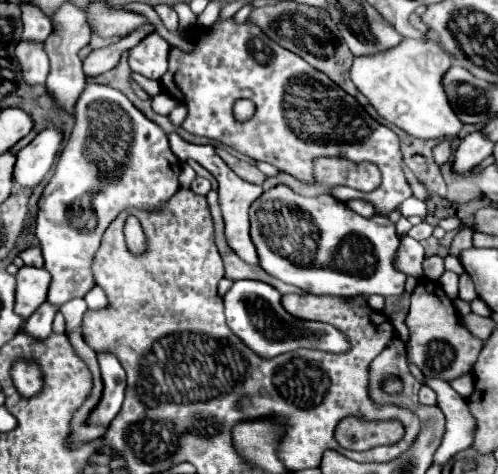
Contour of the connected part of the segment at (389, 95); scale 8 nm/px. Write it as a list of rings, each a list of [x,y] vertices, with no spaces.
[[[432,36],[428,40],[404,38],[402,44],[390,52],[374,58],[356,58],[352,64],[352,82],[384,120],[408,132],[410,136],[422,140],[456,138],[464,124],[458,120],[458,116],[454,116],[454,110],[442,92],[442,76],[450,64],[452,58]]]

